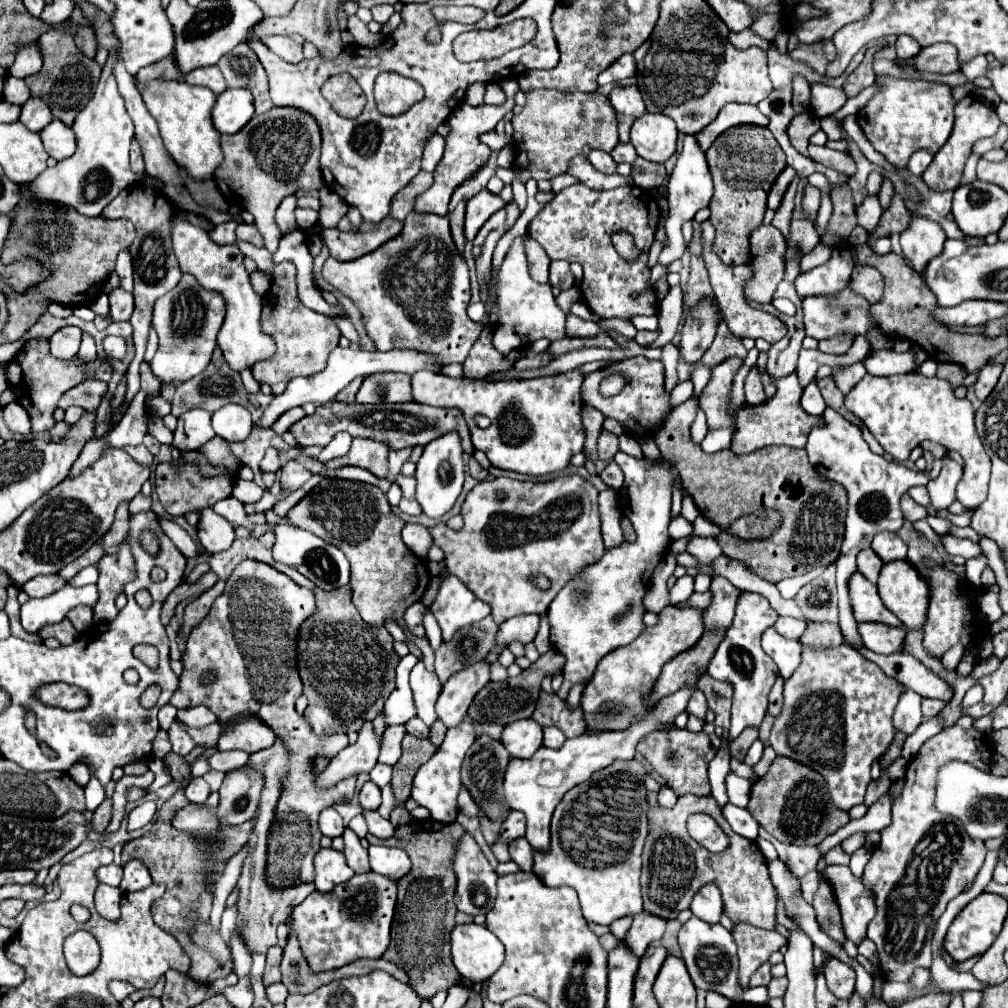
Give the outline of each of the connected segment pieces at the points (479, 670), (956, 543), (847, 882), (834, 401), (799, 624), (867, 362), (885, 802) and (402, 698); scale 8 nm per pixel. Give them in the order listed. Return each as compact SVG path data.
M480 661L446 681L436 703L436 713L446 727L458 727L462 723L474 695L490 681L488 667L488 663Z
M952 535L944 537L944 539L942 539L942 545L944 545L944 549L946 549L950 555L962 555L962 557L966 557L966 559L978 557L978 555L982 553L982 549L980 549L978 543L974 543L974 541L970 541L970 539L956 539L956 537L952 537Z
M830 865L824 869L824 877L828 877L828 881L832 881L832 887L836 889L846 937L854 945L860 945L866 939L868 923L876 915L872 891L864 885L860 877L852 875L850 867Z
M832 377L818 379L816 385L818 385L818 389L820 389L820 393L822 393L822 397L824 397L824 401L826 401L828 407L832 407L834 411L838 411L838 413L840 413L842 417L846 417L850 423L860 425L860 419L844 407L844 395L842 395L840 389L834 385L834 379L832 379Z
M778 617L778 621L774 623L774 629L788 639L800 639L806 625L804 625L804 621L796 621L792 617Z
M894 349L870 351L868 357L862 361L866 371L876 377L888 375L904 375L912 371L912 353L896 353Z
M888 791L886 795L882 795L882 799L878 799L868 809L868 813L862 819L850 821L844 829L836 831L832 837L826 837L826 841L818 845L818 853L824 857L824 853L828 853L834 845L838 845L840 841L844 841L846 837L850 837L850 835L854 835L858 831L882 831L882 829L886 829L890 825L890 821L892 821L890 807L892 807L892 797L890 797L890 791Z
M412 653L402 657L402 661L398 663L396 689L392 691L390 699L384 703L384 711L382 711L386 727L408 723L410 719L417 715L412 689L408 685L408 675L410 675L414 665L416 665L416 657Z

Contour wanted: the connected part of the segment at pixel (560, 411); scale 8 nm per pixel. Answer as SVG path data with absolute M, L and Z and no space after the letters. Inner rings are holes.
M426 369L412 375L412 393L416 403L460 409L466 417L474 447L484 451L494 467L526 475L548 475L564 471L570 457L584 447L586 431L580 415L582 381L584 373L580 369L554 377L504 383L450 379ZM478 413L492 421L488 429L478 429L474 425L474 415Z

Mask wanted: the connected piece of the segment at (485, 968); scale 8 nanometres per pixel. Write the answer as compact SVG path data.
M476 923L456 925L450 935L450 947L454 967L470 983L490 979L504 961L502 941Z

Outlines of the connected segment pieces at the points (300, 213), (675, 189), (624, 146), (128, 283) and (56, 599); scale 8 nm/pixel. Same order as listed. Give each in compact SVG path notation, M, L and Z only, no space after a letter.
M296 207L296 223L300 229L308 229L308 227L316 225L318 223L318 211Z
M684 135L684 143L682 143L682 153L678 155L676 167L672 171L670 183L668 183L668 203L670 203L670 215L666 217L666 235L668 235L668 247L662 249L662 253L658 255L658 263L660 265L670 265L672 261L680 259L682 253L686 251L684 241L682 241L682 225L688 219L694 219L694 215L710 205L712 199L712 175L706 163L706 155L704 151L698 147L698 141L694 135Z
M618 143L612 151L610 151L612 159L616 163L632 163L636 159L636 151L632 147L632 143Z
M122 251L116 261L116 275L120 277L120 287L132 291L132 257L128 251Z
M64 585L60 591L42 597L42 599L28 599L22 609L22 627L28 633L38 633L46 625L60 623L66 613L76 605L90 605L94 607L100 593L96 585L84 585L84 587L72 587Z

